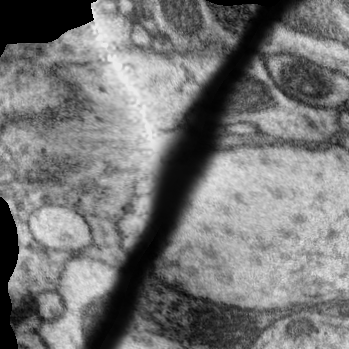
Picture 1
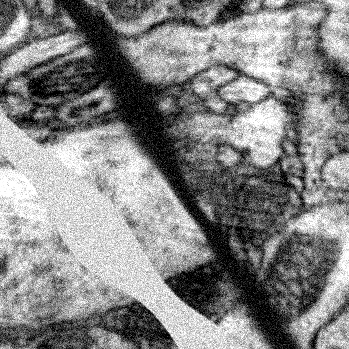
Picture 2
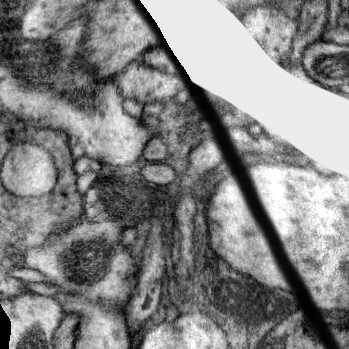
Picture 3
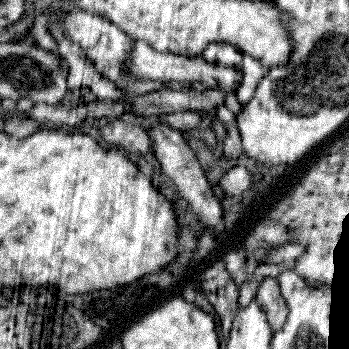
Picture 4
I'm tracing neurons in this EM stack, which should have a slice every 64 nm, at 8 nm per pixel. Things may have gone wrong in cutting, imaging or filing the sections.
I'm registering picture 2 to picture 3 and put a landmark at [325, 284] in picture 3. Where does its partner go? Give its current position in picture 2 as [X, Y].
[17, 299]

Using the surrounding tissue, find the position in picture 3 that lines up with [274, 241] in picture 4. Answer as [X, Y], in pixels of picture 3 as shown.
[70, 268]

